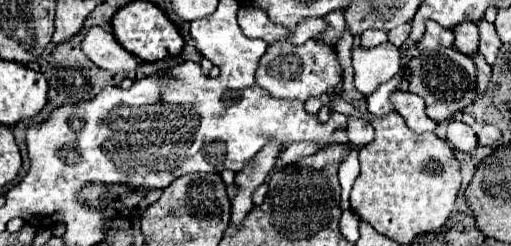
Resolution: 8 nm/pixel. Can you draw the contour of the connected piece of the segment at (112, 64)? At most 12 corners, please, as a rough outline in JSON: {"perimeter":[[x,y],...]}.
{"perimeter":[[91,26],[81,50],[109,72],[131,72],[139,60],[109,28]]}

